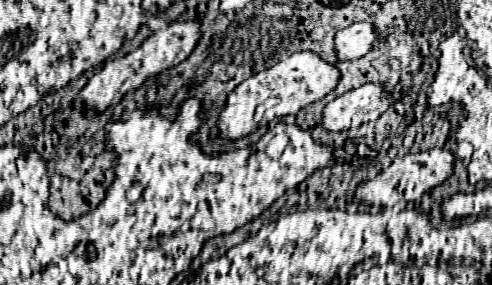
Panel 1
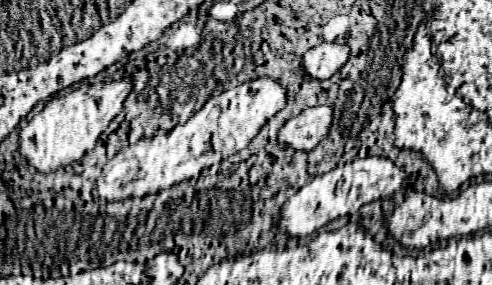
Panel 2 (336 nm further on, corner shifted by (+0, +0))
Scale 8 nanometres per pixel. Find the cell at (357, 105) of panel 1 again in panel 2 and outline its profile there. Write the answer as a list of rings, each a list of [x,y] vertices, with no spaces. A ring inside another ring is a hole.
[[[320,105],[304,109],[300,115],[288,119],[278,131],[278,141],[296,151],[314,149],[326,135],[332,123],[332,107]]]

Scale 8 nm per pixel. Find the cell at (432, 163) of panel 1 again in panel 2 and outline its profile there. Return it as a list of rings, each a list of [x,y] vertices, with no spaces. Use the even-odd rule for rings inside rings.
[[[384,157],[354,159],[344,167],[336,167],[324,175],[314,177],[292,197],[288,197],[288,201],[280,209],[278,223],[282,231],[292,237],[308,237],[320,227],[324,227],[326,223],[334,221],[336,217],[352,215],[366,203],[372,203],[376,199],[386,199],[388,195],[402,191],[404,179],[406,179],[406,173],[398,169],[390,159],[384,159]]]

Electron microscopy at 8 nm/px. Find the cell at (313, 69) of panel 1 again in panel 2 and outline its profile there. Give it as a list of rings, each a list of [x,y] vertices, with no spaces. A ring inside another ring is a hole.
[[[262,77],[262,79],[254,79],[254,81],[246,81],[230,91],[224,91],[220,95],[214,95],[206,101],[206,105],[192,115],[184,125],[176,125],[170,133],[164,135],[154,135],[152,139],[140,139],[136,145],[130,145],[126,149],[122,149],[120,153],[116,153],[104,167],[100,177],[96,179],[94,185],[94,199],[100,201],[124,201],[130,197],[146,197],[150,193],[158,193],[164,189],[170,189],[172,185],[178,185],[186,179],[198,177],[202,169],[208,169],[212,165],[218,165],[222,159],[242,151],[244,147],[248,147],[248,143],[258,135],[260,127],[272,117],[276,115],[280,109],[284,109],[286,105],[286,95],[284,89],[280,87],[280,83]]]

